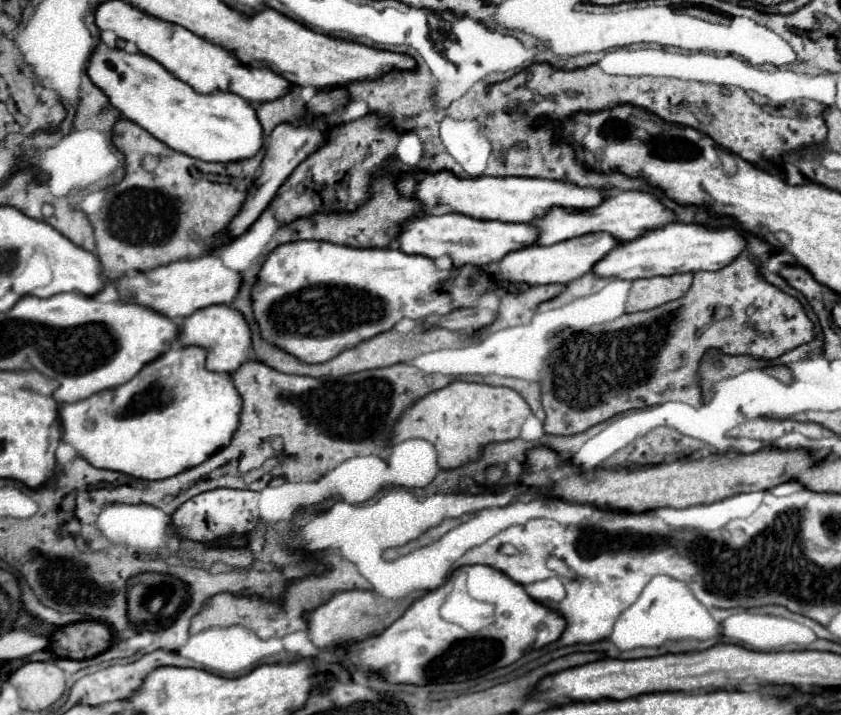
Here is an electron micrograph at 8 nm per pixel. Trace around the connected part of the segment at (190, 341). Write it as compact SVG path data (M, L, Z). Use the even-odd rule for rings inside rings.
M211 305L199 309L197 313L185 317L181 323L181 337L177 341L185 347L201 345L207 351L205 367L215 373L233 373L241 363L249 359L249 345L251 345L251 331L245 323L243 315L229 307L229 305Z

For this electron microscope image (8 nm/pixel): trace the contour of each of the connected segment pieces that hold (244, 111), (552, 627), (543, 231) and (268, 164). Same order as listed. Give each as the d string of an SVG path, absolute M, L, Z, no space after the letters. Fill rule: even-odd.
M101 41L93 49L87 75L125 119L141 125L179 153L225 163L249 159L263 147L263 131L249 101L225 91L209 95L197 93L191 85L175 79L163 65L143 53L127 53L119 47L107 47Z
M487 567L487 571L489 571L487 573L489 579L493 577L493 601L487 601L487 603L495 605L495 615L493 617L497 617L497 621L493 621L493 625L481 629L481 633L469 633L465 629L461 633L459 625L447 623L439 615L441 601L445 601L445 597L451 591L451 583L449 583L449 585L443 585L443 587L439 587L435 591L429 591L427 595L417 599L405 611L405 615L401 619L397 619L389 629L385 629L385 633L381 633L379 637L373 637L373 639L367 639L367 641L363 641L359 645L353 645L351 651L345 657L345 663L355 667L355 669L361 669L361 671L387 671L387 669L391 669L391 665L395 665L393 667L395 671L387 671L387 681L391 681L391 683L425 685L425 683L431 683L431 681L435 681L435 683L465 681L465 679L473 679L473 677L485 675L485 669L491 671L491 669L499 669L499 667L511 665L525 651L541 649L543 645L559 639L559 635L561 635L561 631L565 627L565 621L563 621L563 617L557 611L551 611L551 609L543 607L541 603L533 601L519 583L511 581L503 573L499 573L495 569L489 569L489 567Z
M619 191L617 195L607 195L597 209L551 209L545 217L539 217L537 221L531 221L531 225L537 229L537 245L555 245L573 237L581 237L587 233L609 233L617 241L631 241L639 235L643 235L649 229L663 227L667 223L675 221L675 215L665 209L651 193L641 191Z
M287 123L279 125L273 129L273 133L267 137L267 145L265 145L265 157L261 161L261 173L259 177L255 179L257 183L249 189L247 193L247 199L245 199L245 205L241 207L241 211L237 213L237 217L233 217L233 221L229 223L229 237L237 239L241 237L243 233L249 231L249 227L259 219L259 215L263 213L263 209L271 203L273 195L277 193L277 189L283 185L283 181L293 173L293 169L307 157L311 155L325 139L325 133L319 131L315 127L315 123L311 125L305 125L305 127L291 127Z

